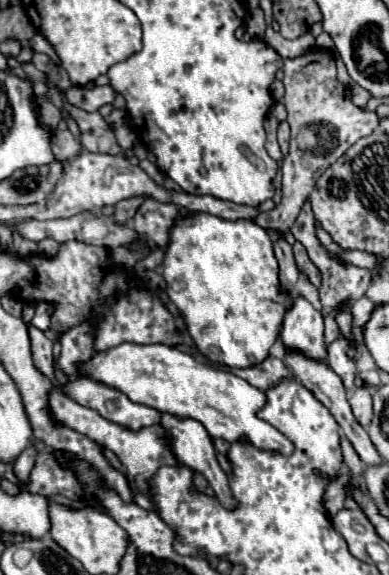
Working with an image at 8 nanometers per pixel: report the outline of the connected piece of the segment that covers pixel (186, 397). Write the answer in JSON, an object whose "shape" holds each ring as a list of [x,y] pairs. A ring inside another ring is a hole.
{"shape":[[[125,341],[113,349],[95,351],[87,361],[77,363],[77,373],[125,393],[133,403],[153,407],[161,413],[177,413],[177,417],[193,417],[205,425],[213,439],[253,441],[257,447],[281,451],[285,455],[293,451],[291,443],[277,429],[263,419],[257,419],[255,413],[265,405],[263,391],[233,373],[195,361],[189,353],[177,347],[163,343],[137,345]]]}

